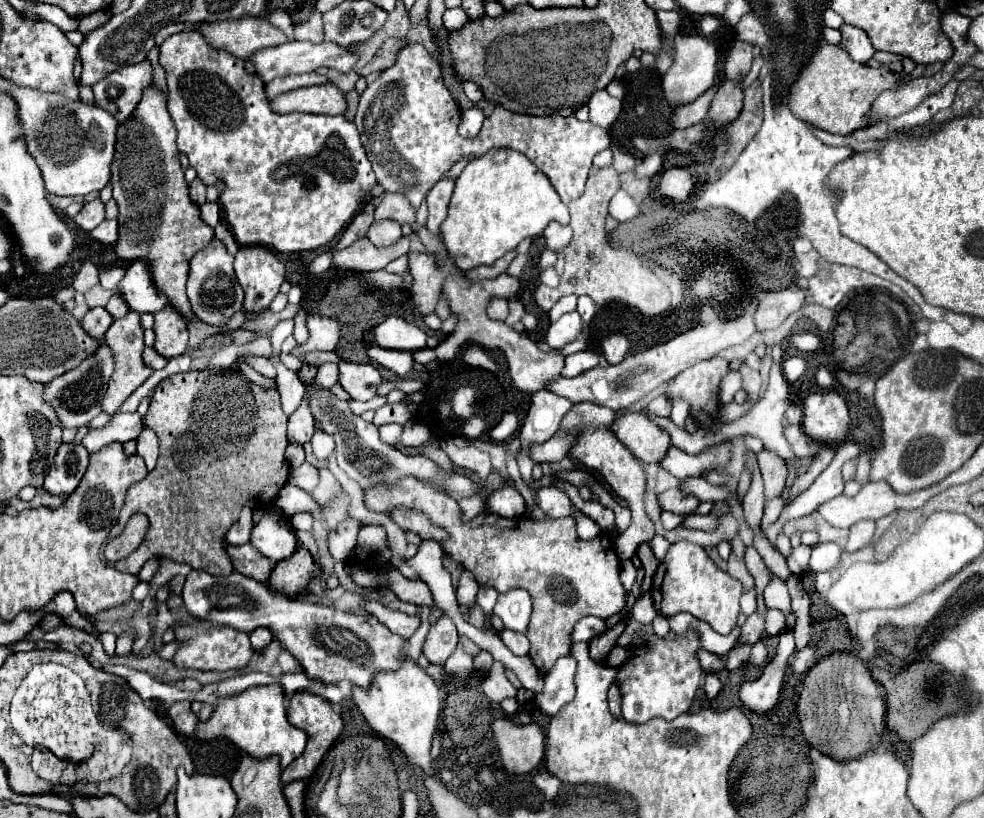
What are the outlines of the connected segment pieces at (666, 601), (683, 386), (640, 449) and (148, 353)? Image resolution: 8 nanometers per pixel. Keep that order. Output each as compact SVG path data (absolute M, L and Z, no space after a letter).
M676 543L668 549L666 561L664 561L664 575L660 581L660 587L652 589L654 593L654 609L662 617L674 617L678 613L692 613L694 617L706 621L716 633L728 635L734 625L738 623L740 613L740 595L742 585L740 581L732 579L728 573L716 567L716 563L708 557L708 553L700 545L692 543Z
M712 357L708 361L698 361L694 367L682 371L676 379L668 383L664 389L664 397L672 401L672 397L682 397L692 411L692 417L698 427L702 429L712 429L720 425L720 381L728 373L728 361L722 357Z
M624 413L616 419L612 431L644 463L660 461L670 447L668 433L642 413Z
M144 347L144 355L142 357L144 357L144 363L148 363L152 369L162 369L168 363L168 359L160 357L154 347Z

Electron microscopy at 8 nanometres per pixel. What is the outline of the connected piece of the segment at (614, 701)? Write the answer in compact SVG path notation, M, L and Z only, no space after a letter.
M612 683L610 691L608 691L608 703L610 703L612 713L614 713L616 717L620 717L620 715L622 715L622 711L620 711L620 685Z

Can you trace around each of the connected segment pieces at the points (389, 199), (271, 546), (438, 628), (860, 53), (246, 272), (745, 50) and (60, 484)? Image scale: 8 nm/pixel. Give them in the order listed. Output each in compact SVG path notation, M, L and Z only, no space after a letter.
M386 193L382 205L375 210L375 220L389 219L398 223L410 223L414 227L414 209L406 201L404 195Z
M270 507L264 511L264 517L258 525L254 525L250 543L270 561L278 563L282 559L288 559L294 553L296 537L280 523L276 515L276 507Z
M444 615L434 627L430 627L428 637L424 641L424 655L430 663L444 665L444 661L454 653L459 633L454 623Z
M842 25L840 27L840 33L842 33L842 49L846 49L850 53L850 57L858 63L866 63L872 55L874 55L874 45L870 43L868 35L856 27L850 27L850 25Z
M262 245L240 247L234 259L238 283L244 289L244 309L264 311L284 281L284 265Z
M734 41L732 49L728 51L728 57L726 57L724 79L744 81L744 77L750 73L752 61L754 61L754 47L744 41Z
M62 443L54 457L54 465L44 479L44 489L52 495L70 495L88 467L88 451L80 443Z

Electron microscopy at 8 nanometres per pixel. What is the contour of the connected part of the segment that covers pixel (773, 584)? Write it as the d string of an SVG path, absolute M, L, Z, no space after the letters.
M776 575L770 577L770 583L764 589L764 603L768 609L780 609L784 613L790 611L790 595L786 583L780 577Z

